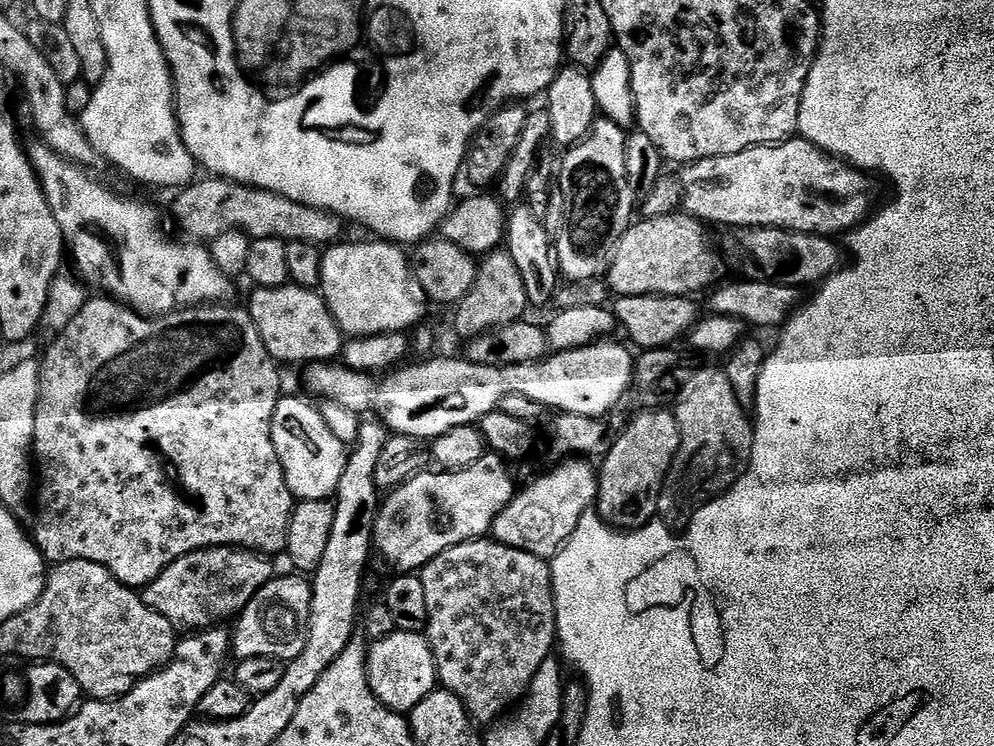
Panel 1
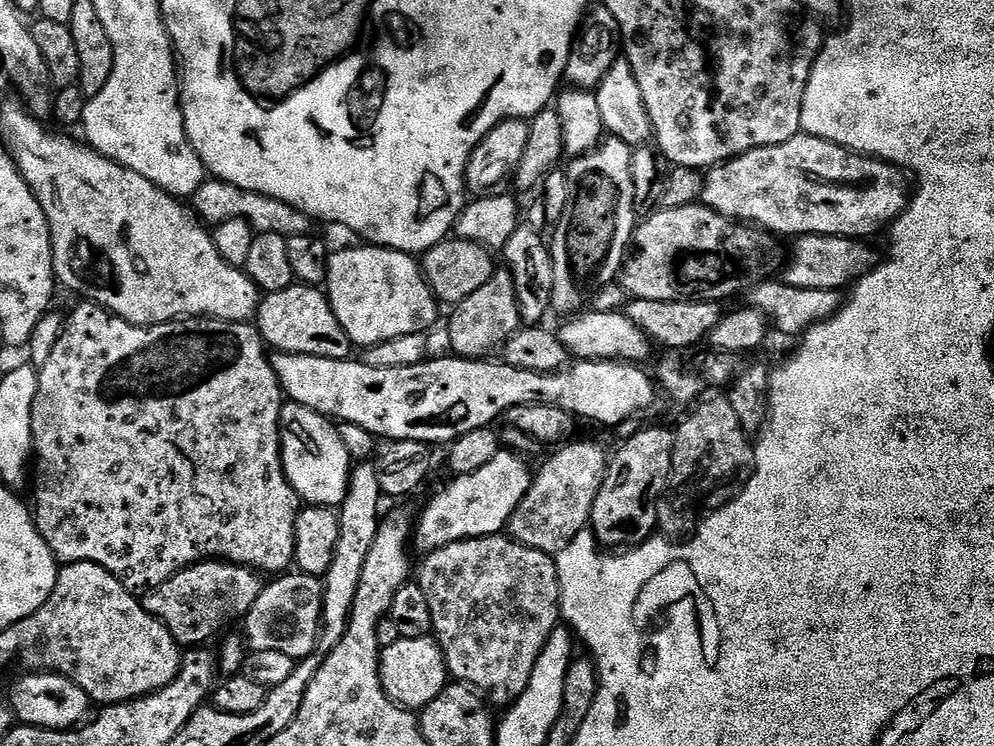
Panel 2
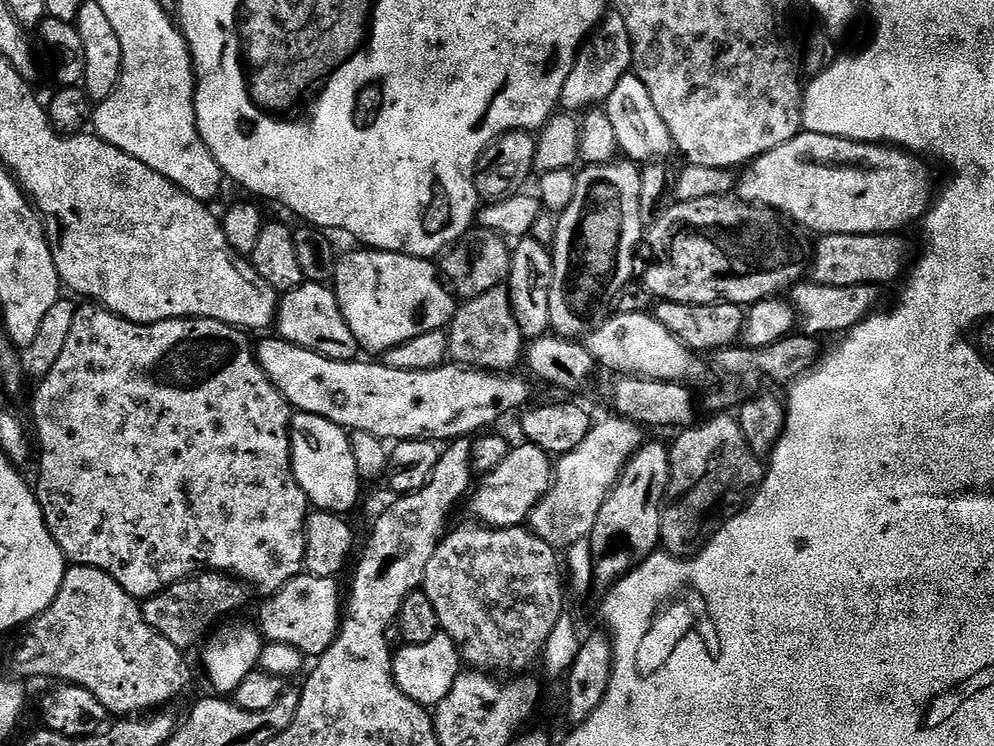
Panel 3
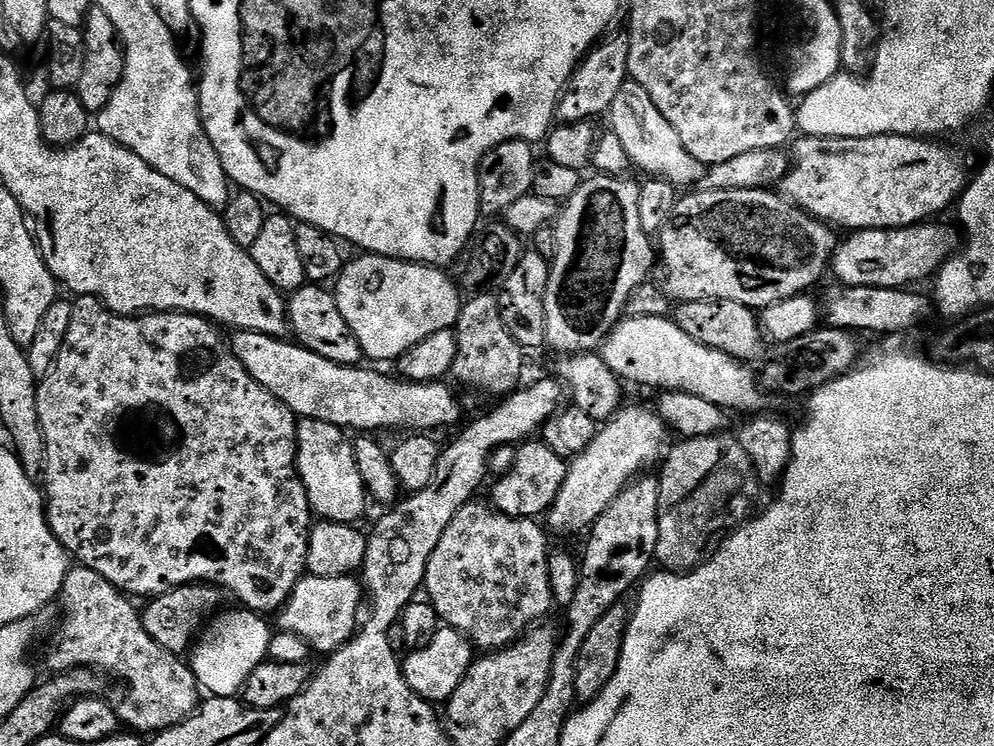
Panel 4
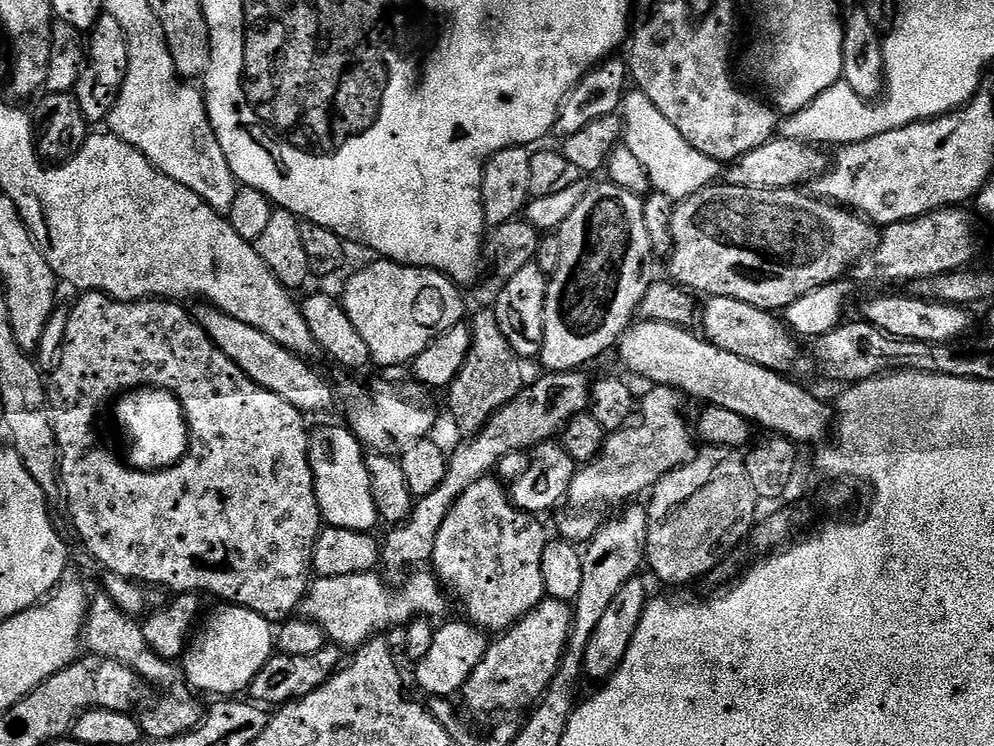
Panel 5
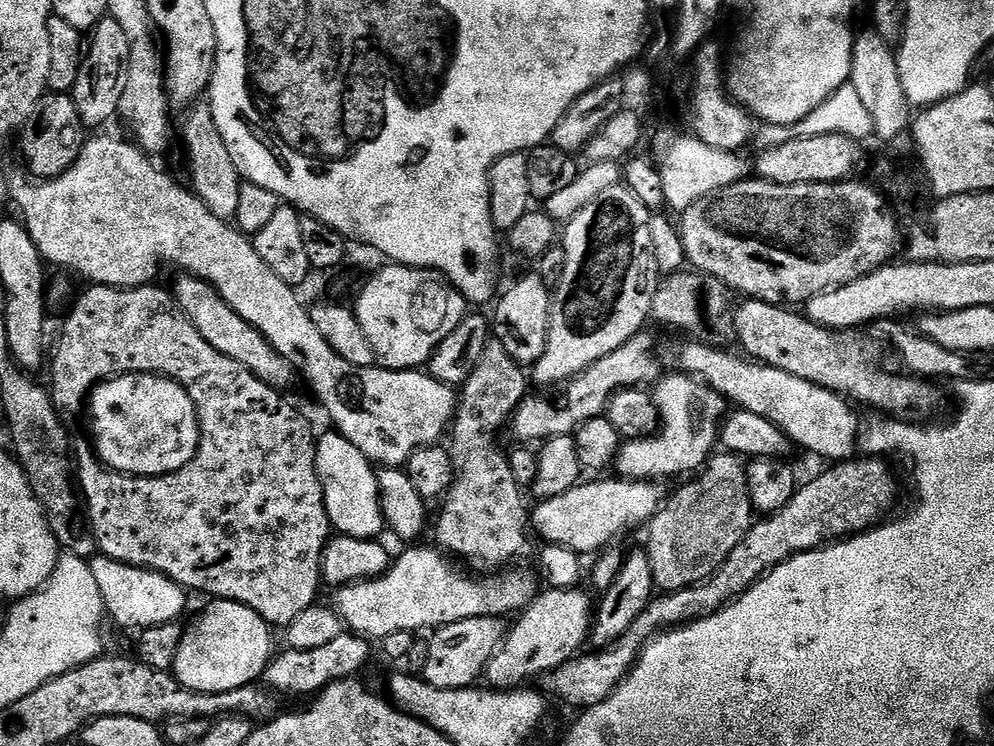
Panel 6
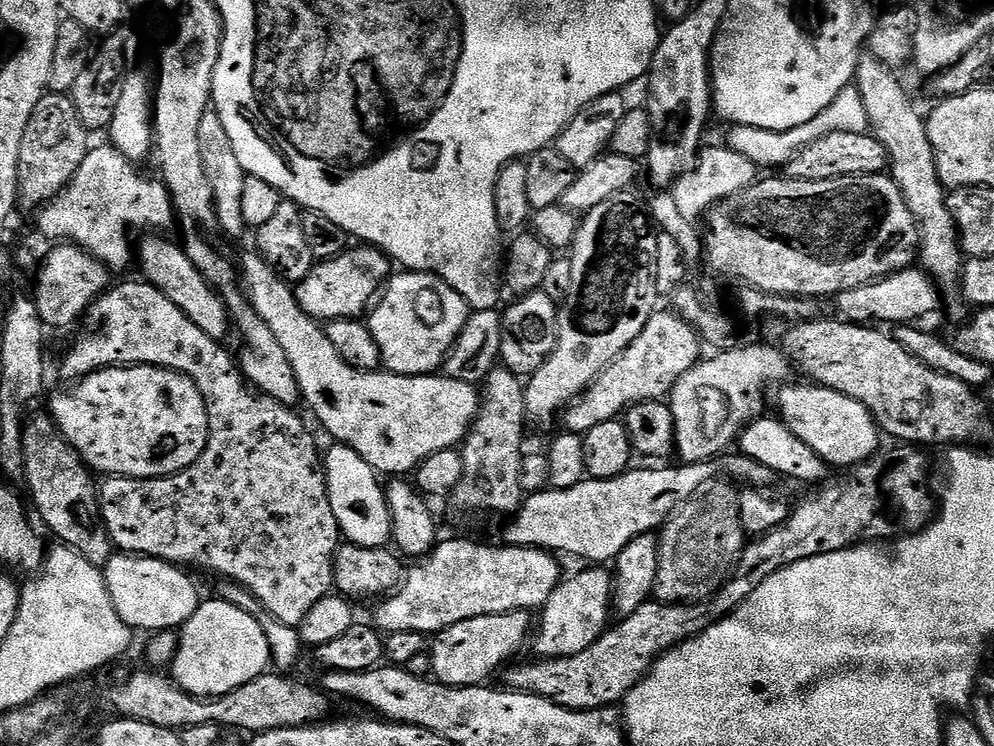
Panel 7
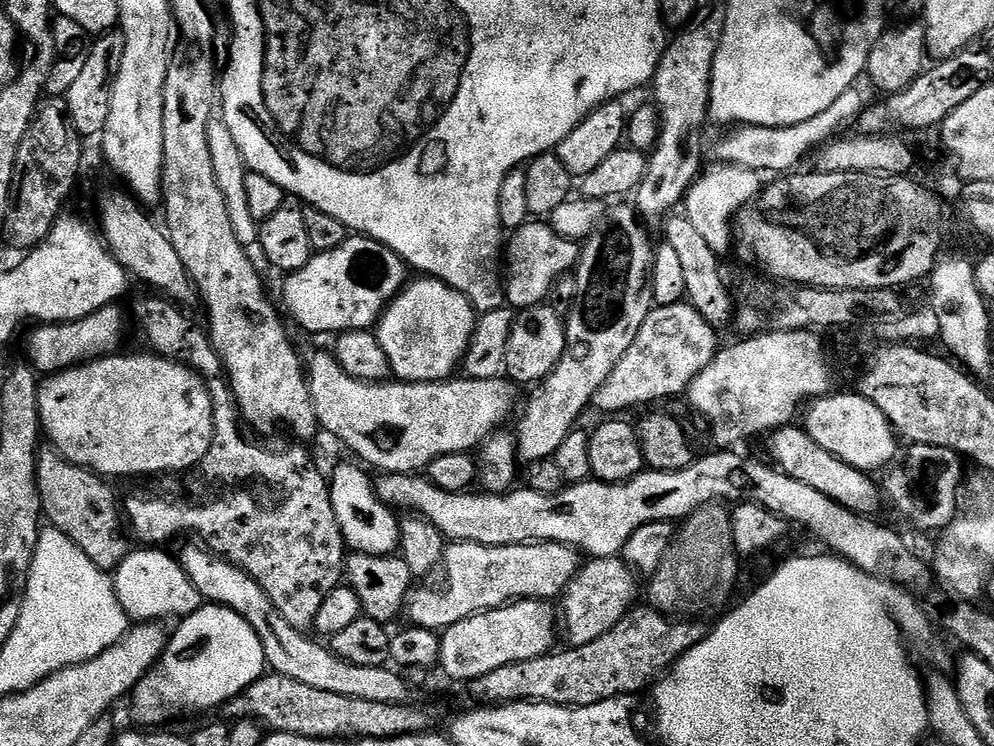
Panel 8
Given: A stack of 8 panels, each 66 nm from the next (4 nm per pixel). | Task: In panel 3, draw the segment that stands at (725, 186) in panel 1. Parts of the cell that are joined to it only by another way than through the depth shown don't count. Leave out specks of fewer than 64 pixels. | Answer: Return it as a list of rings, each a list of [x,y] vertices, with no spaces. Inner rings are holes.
[[[802,130],[790,138],[790,142],[751,161],[739,173],[741,176],[735,181],[734,189],[736,188],[735,195],[745,204],[770,208],[793,225],[801,224],[820,236],[883,236],[899,233],[899,228],[906,227],[911,220],[919,221],[928,211],[934,199],[934,187],[932,188],[932,176],[924,164],[927,163],[921,157],[906,152],[903,148],[887,144],[863,144],[857,140]]]

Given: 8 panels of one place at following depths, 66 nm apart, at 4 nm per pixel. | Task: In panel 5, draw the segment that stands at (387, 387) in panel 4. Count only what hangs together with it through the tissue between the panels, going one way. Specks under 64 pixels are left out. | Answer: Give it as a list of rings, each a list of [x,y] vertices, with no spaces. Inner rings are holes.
[[[204,302],[199,305],[201,308],[194,312],[196,323],[202,326],[202,330],[258,386],[278,394],[278,398],[286,398],[290,406],[294,406],[300,412],[311,414],[320,412],[332,404],[332,388],[328,380],[320,372],[311,368],[309,361],[303,356],[296,356],[290,350],[278,346],[274,338],[262,334],[254,326],[246,322],[238,322],[230,314],[226,314],[220,308],[214,308],[211,304]]]

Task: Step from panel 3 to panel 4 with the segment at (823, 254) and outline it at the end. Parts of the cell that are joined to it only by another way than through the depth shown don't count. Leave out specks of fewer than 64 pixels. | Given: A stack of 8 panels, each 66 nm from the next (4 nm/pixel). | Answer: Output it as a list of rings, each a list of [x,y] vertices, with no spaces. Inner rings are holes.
[[[925,222],[922,224],[912,224],[909,228],[862,228],[853,231],[851,234],[839,241],[836,245],[836,252],[832,255],[832,262],[830,265],[831,275],[836,275],[834,278],[837,285],[844,285],[846,287],[858,287],[858,286],[874,286],[875,288],[908,288],[911,285],[911,280],[924,280],[927,278],[935,277],[936,273],[940,271],[941,266],[944,265],[944,261],[948,259],[949,256],[953,255],[954,247],[952,248],[952,243],[957,243],[958,236],[951,232],[944,224],[936,224],[940,222]]]

